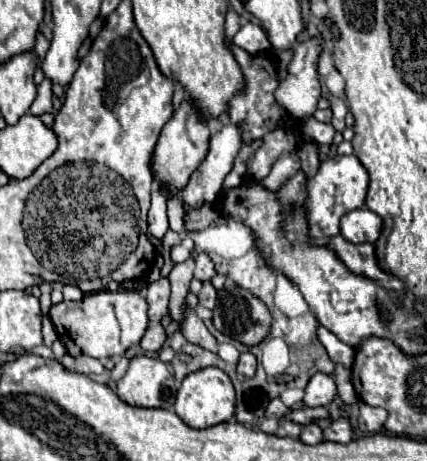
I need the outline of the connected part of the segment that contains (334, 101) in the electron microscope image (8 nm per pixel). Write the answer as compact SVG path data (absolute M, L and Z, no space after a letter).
M329 94L329 96L327 96L327 100L329 100L331 110L333 110L333 120L331 120L331 124L333 124L333 128L335 128L335 130L343 132L343 128L345 128L345 126L343 126L343 122L345 122L347 106L345 106L343 98L339 98L339 96L335 96L335 94Z

